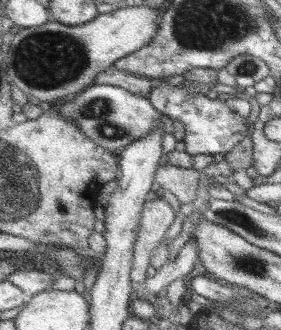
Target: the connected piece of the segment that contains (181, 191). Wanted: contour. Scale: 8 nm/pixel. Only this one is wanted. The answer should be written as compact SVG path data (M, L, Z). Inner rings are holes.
M167 162L157 168L154 177L156 189L171 191L179 203L187 205L200 192L199 174L200 170L182 168Z

